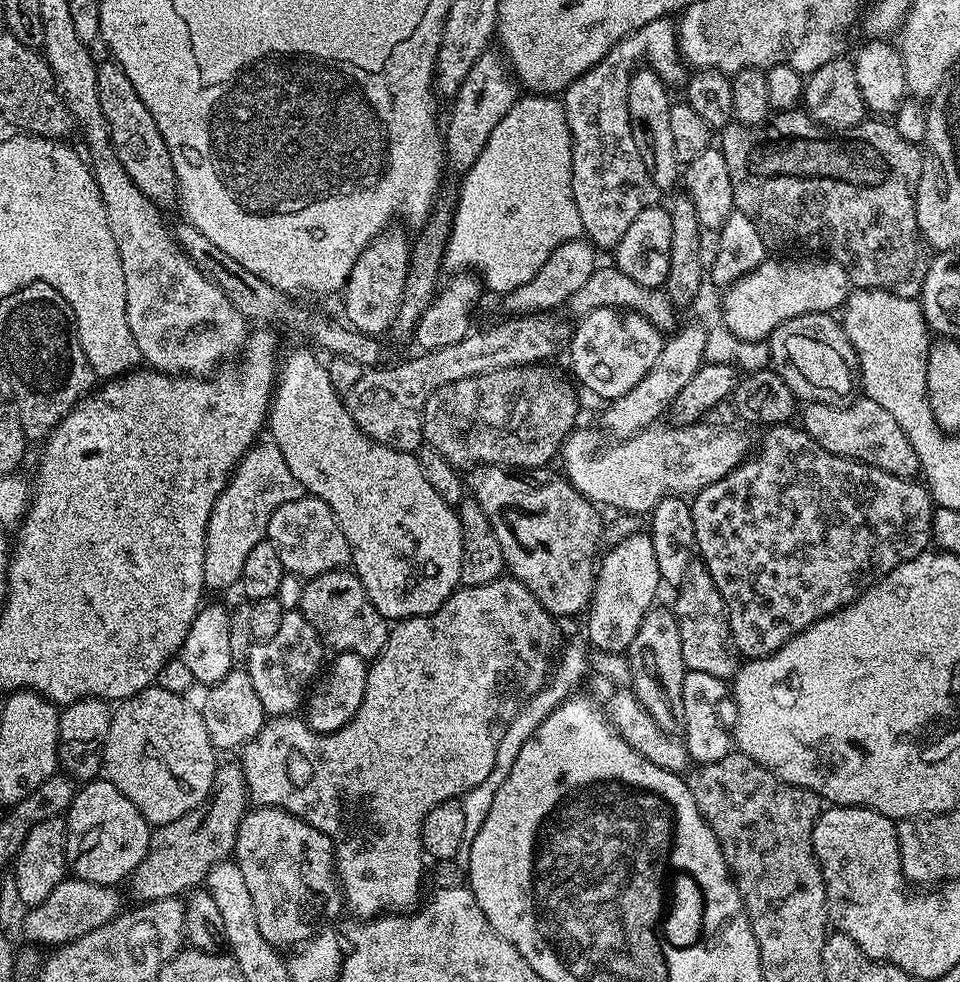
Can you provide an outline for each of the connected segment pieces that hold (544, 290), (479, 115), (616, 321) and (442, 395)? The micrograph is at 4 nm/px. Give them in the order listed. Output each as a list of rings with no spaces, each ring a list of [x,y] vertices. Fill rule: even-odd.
[[[584,238],[559,244],[550,254],[550,258],[546,258],[538,274],[530,278],[530,282],[522,282],[522,286],[503,293],[504,308],[508,311],[506,313],[518,318],[531,314],[548,314],[556,310],[552,308],[558,307],[559,304],[560,307],[567,305],[568,299],[578,294],[578,289],[589,280],[590,274],[594,274],[598,266],[596,255],[597,249]]]
[[[489,50],[470,66],[470,74],[466,74],[466,82],[458,90],[458,94],[451,97],[452,113],[448,116],[448,125],[445,123],[442,128],[442,143],[444,145],[444,159],[447,167],[452,167],[457,174],[463,174],[474,166],[474,162],[482,154],[490,134],[494,134],[494,126],[506,118],[506,114],[516,105],[518,99],[517,81],[514,79],[503,55],[499,51]]]
[[[603,308],[587,312],[585,316],[579,317],[580,324],[570,336],[570,348],[572,344],[572,372],[571,375],[577,381],[581,380],[590,391],[596,396],[601,396],[601,401],[607,402],[614,398],[622,398],[622,394],[627,394],[642,382],[646,370],[654,366],[654,358],[658,358],[660,345],[662,343],[662,333],[639,312],[626,312],[615,308]]]
[[[539,363],[490,370],[486,374],[450,382],[434,390],[434,394],[430,394],[424,404],[424,444],[438,450],[438,454],[442,454],[442,458],[449,460],[457,470],[478,464],[497,464],[499,468],[509,470],[527,470],[551,465],[551,460],[555,461],[560,449],[564,447],[564,439],[578,424],[576,415],[580,412],[580,404],[576,401],[575,390],[572,389],[573,381],[568,380],[563,380],[558,373],[551,372],[548,366]]]

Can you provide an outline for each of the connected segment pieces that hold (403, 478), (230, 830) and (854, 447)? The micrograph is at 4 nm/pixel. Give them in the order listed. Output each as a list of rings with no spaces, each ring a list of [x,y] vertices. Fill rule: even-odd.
[[[296,348],[293,352],[283,353],[282,359],[278,364],[278,375],[272,393],[272,402],[268,406],[268,419],[266,421],[267,431],[270,433],[270,439],[282,450],[282,458],[286,458],[286,466],[290,466],[294,478],[303,486],[305,493],[314,496],[326,503],[333,511],[334,518],[337,519],[338,526],[346,536],[346,542],[349,543],[351,552],[351,567],[354,569],[357,578],[362,582],[362,586],[368,595],[368,601],[374,605],[377,610],[383,614],[385,620],[389,622],[399,622],[407,620],[410,616],[428,616],[434,610],[438,610],[451,598],[452,593],[456,591],[460,584],[460,571],[462,570],[462,530],[456,517],[456,508],[444,501],[426,482],[426,474],[422,474],[420,463],[416,461],[415,455],[410,452],[400,452],[396,448],[389,448],[387,444],[377,444],[369,436],[365,436],[363,430],[350,418],[348,405],[342,399],[341,393],[330,386],[327,367],[315,356],[315,351],[307,352],[304,348]]]
[[[221,763],[216,769],[216,777],[212,783],[210,794],[204,801],[194,810],[182,814],[182,818],[174,818],[174,822],[166,822],[153,831],[146,850],[146,858],[142,858],[142,862],[132,871],[130,877],[132,892],[137,896],[137,901],[161,900],[171,896],[180,898],[201,887],[204,879],[208,877],[209,870],[218,862],[229,859],[233,855],[238,826],[242,822],[244,813],[249,811],[249,808],[250,797],[244,781],[243,767],[239,763]]]
[[[853,399],[843,406],[805,403],[802,408],[804,432],[810,434],[810,438],[822,446],[822,450],[830,450],[830,454],[838,454],[847,460],[858,460],[861,464],[869,464],[895,476],[915,477],[921,471],[918,455],[893,415],[875,401],[859,399]]]

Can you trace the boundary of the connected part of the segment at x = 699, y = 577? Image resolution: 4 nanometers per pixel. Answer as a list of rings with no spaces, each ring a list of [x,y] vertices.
[[[696,558],[688,565],[686,578],[682,578],[677,592],[680,593],[676,596],[674,611],[678,634],[682,634],[682,662],[685,669],[714,674],[714,678],[731,681],[740,671],[742,657],[736,649],[722,594],[718,594],[718,586],[714,586],[714,578],[710,578],[710,570],[703,560]]]

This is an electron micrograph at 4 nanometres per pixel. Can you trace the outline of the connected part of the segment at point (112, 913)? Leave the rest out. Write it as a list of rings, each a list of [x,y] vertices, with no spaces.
[[[65,878],[46,898],[46,902],[38,902],[31,905],[24,912],[24,932],[25,941],[36,946],[59,946],[74,942],[74,938],[82,938],[82,934],[90,934],[90,930],[98,930],[98,926],[106,926],[119,916],[122,911],[120,905],[119,887],[111,884],[95,884],[75,878]]]

